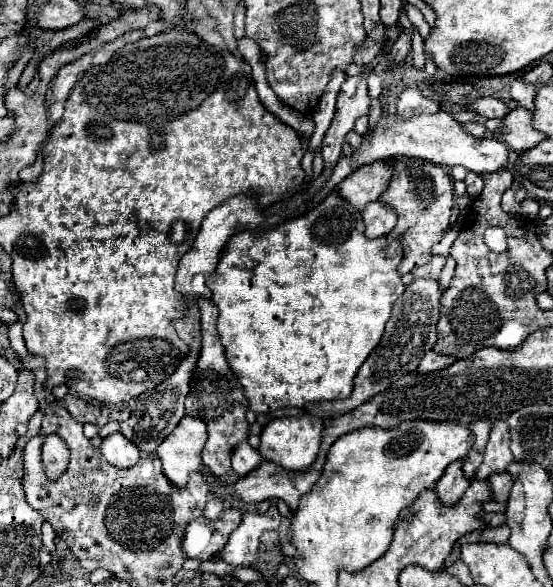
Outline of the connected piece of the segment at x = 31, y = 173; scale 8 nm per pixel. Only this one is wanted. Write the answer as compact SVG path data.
M37 154L37 160L27 170L19 172L21 182L35 182L39 178L39 174L41 174L41 168L43 168L43 158L41 158L41 154Z

